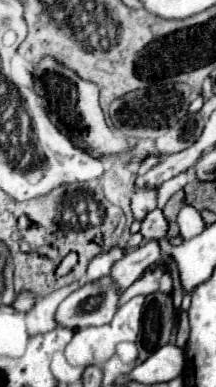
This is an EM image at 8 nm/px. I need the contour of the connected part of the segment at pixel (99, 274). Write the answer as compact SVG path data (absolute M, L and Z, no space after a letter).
M116 246L110 248L110 252L96 256L96 258L90 262L90 266L88 266L86 282L96 282L96 280L108 276L112 264L114 264L116 260L120 260L120 258L122 258L122 254L120 254L120 248L116 248Z

